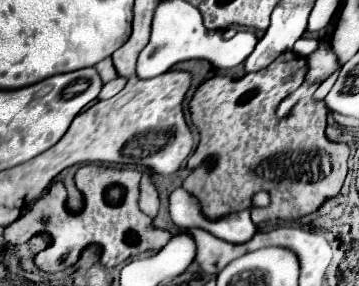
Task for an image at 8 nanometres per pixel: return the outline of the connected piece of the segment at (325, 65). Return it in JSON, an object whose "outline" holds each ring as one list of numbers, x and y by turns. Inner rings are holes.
{"outline":[[331,35,321,37,317,51,313,51,311,55,307,55,309,71,305,75,303,87,319,85,327,77,331,77,335,71,341,69,341,63,339,63,339,59,337,59,337,55,335,55,335,51,333,51,333,47,329,43,331,43]]}

